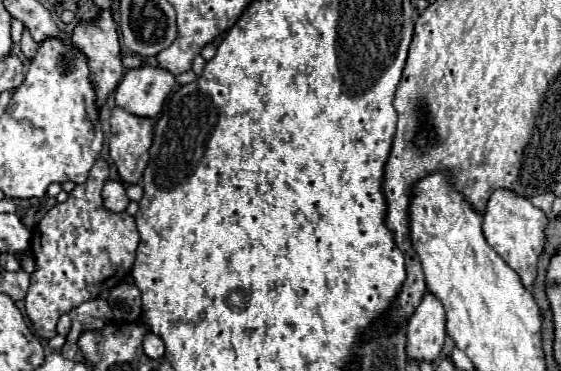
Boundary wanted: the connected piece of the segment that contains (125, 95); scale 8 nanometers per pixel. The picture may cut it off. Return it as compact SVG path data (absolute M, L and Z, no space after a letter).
M139 67L129 69L115 91L115 103L139 117L157 117L176 80L167 69Z

